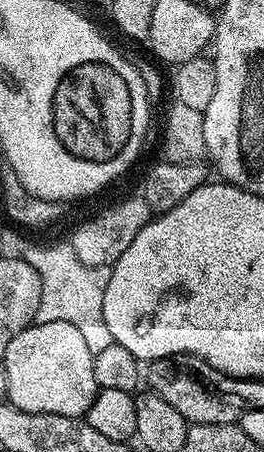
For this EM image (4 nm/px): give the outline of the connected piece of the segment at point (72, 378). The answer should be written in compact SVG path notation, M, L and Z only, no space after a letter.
M49 322L37 333L37 354L31 361L41 380L39 410L42 413L84 418L94 407L99 392L97 369L93 366L93 353L89 350L86 330L70 322Z

